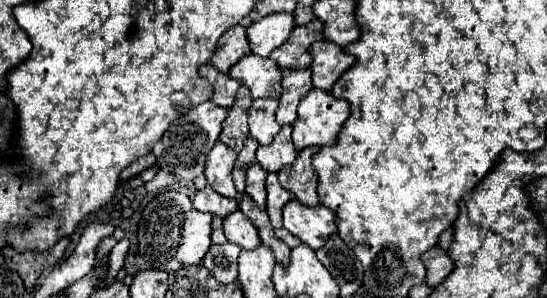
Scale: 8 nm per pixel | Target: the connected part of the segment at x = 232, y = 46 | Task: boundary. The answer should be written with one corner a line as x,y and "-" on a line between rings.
235,25
227,33
223,33
219,41
219,49
211,57
211,65
215,65
221,73
229,73
229,69
247,53
251,53
251,49
249,49
245,27

